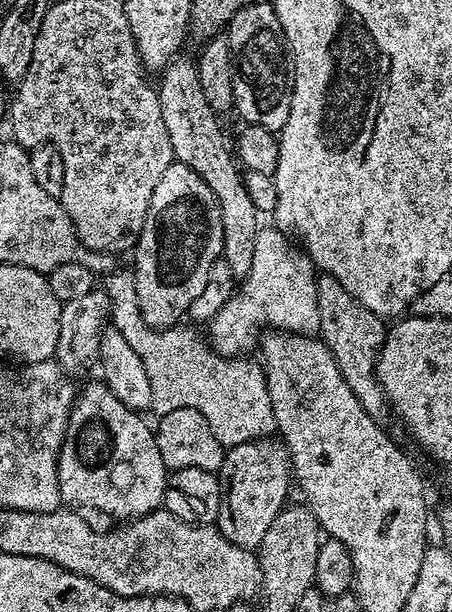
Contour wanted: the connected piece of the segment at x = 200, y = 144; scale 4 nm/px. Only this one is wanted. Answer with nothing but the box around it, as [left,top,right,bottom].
[156,57,262,277]

